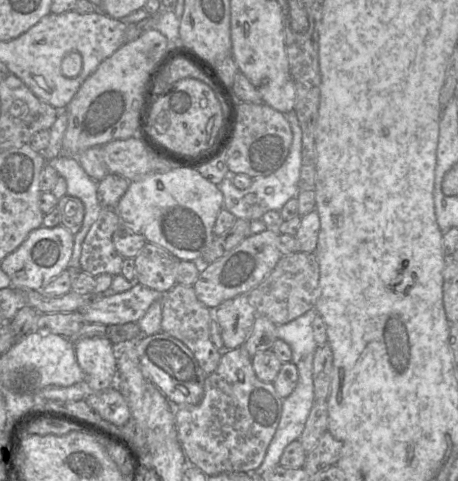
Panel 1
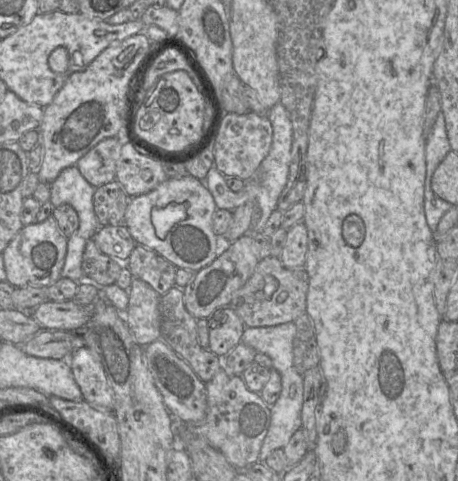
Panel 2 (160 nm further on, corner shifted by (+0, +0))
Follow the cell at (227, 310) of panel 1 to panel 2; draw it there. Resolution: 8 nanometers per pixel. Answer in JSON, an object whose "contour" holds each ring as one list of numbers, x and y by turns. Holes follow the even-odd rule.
{"contour":[[229,306,217,309,207,319,209,348,217,356,227,355,241,341,246,328,241,318]]}

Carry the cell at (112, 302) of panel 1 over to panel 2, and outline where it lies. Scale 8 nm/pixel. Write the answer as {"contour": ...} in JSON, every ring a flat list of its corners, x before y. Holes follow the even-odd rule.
{"contour":[[73,300,64,302,46,301,31,312,42,330,81,330,92,316,92,305,81,306]]}

